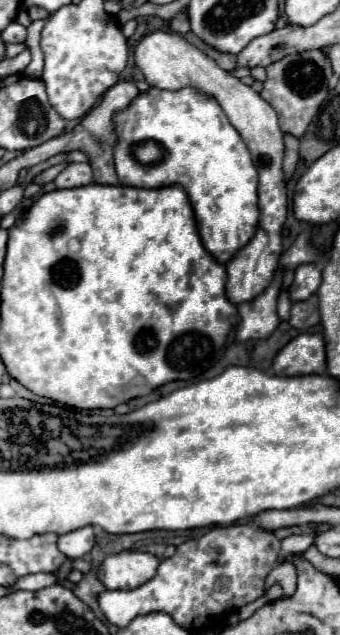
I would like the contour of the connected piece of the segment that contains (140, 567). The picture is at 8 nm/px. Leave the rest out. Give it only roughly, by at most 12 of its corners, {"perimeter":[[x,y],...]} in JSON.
{"perimeter":[[151,553],[105,557],[99,577],[107,589],[135,589],[155,575]]}

